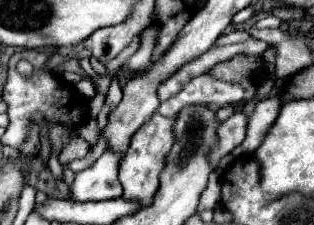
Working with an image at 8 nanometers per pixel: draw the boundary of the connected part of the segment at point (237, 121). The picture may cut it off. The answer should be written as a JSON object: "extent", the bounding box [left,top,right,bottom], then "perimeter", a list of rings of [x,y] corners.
{"extent":[210,112,248,168],"perimeter":[[[236,112],[226,122],[222,122],[222,126],[218,128],[218,142],[216,142],[214,150],[210,152],[212,168],[216,168],[216,164],[220,162],[222,156],[226,156],[228,152],[232,152],[236,146],[242,144],[244,136],[246,136],[246,124],[248,124],[248,116],[242,112]]]}

